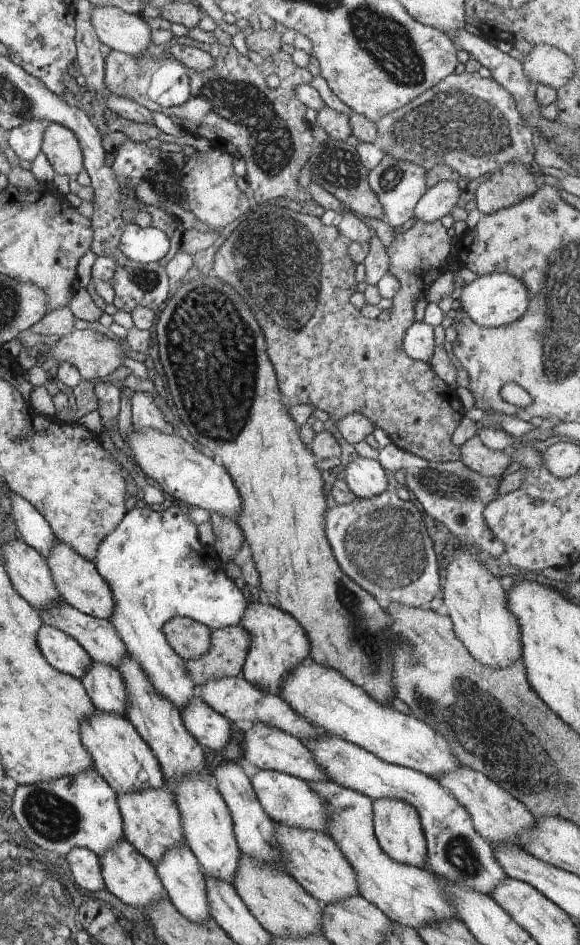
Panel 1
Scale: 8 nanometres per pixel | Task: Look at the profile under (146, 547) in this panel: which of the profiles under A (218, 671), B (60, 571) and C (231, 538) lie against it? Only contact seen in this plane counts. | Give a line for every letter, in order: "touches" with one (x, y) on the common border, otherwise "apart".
A: touches (189, 675)
B: touches (108, 586)
C: touches (216, 556)

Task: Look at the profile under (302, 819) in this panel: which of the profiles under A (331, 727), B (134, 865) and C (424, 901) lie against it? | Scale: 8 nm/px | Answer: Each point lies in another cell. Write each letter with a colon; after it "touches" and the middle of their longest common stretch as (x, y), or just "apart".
A: apart
B: apart
C: touches (322, 804)

